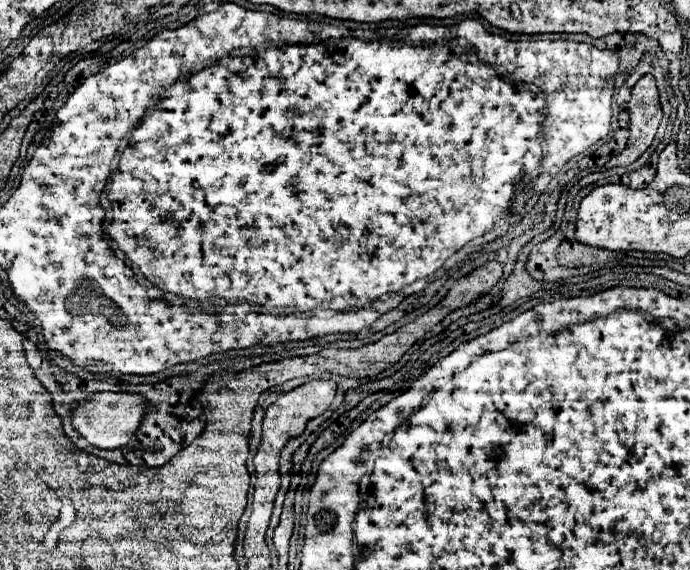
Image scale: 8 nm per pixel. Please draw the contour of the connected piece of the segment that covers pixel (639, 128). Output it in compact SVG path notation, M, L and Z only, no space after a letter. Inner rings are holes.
M652 74L638 80L630 98L630 140L616 158L612 158L604 170L614 166L628 166L636 162L652 144L658 124L662 120L662 104Z

